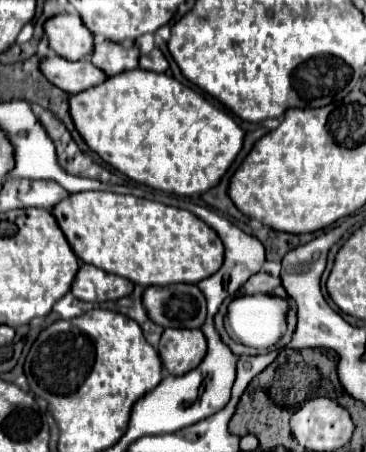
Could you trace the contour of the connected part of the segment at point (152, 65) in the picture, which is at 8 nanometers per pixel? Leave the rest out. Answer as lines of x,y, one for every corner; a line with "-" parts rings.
155,47
149,55
143,55
143,57
141,57
139,67
141,67
141,69
151,69
151,71
155,71
155,73
165,73
169,65
167,65
165,55

